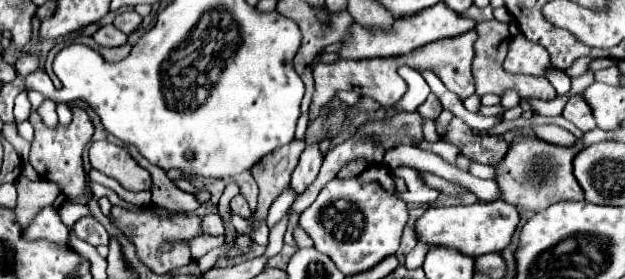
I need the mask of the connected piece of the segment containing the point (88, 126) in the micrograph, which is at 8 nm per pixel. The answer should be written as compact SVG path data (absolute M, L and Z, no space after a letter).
M76 103L68 105L72 111L72 121L70 125L56 125L56 127L46 127L40 119L40 115L32 113L30 115L30 123L34 125L34 141L32 141L32 149L30 149L30 165L36 169L36 173L46 179L46 181L54 181L58 183L68 197L82 197L86 191L86 171L84 171L84 163L82 163L82 151L88 145L88 141L94 135L94 125L88 117L88 113L78 107Z

